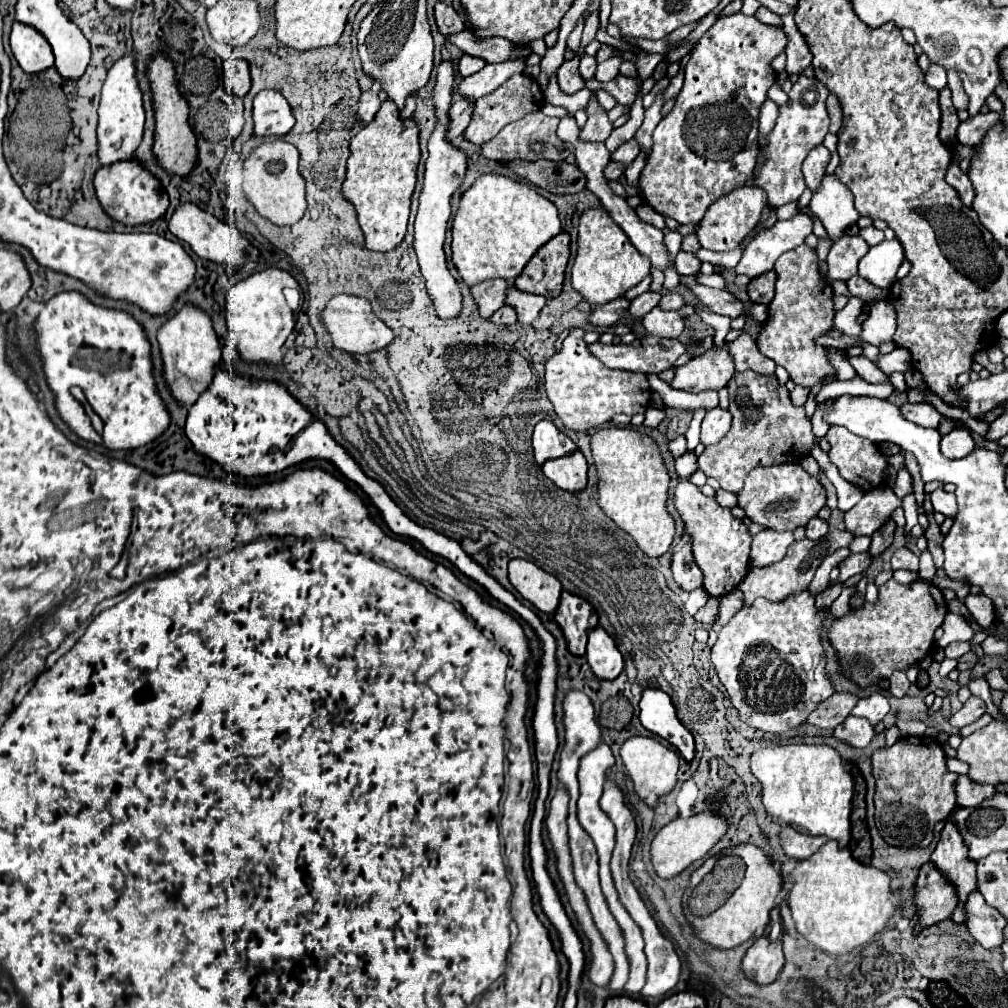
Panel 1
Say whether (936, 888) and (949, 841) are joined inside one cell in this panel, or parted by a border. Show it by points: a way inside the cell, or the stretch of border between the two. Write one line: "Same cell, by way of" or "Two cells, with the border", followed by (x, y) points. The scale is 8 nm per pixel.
Two cells, with the border (929, 862), (933, 863), (933, 866), (940, 871), (941, 876), (956, 890), (957, 907), (950, 918)

